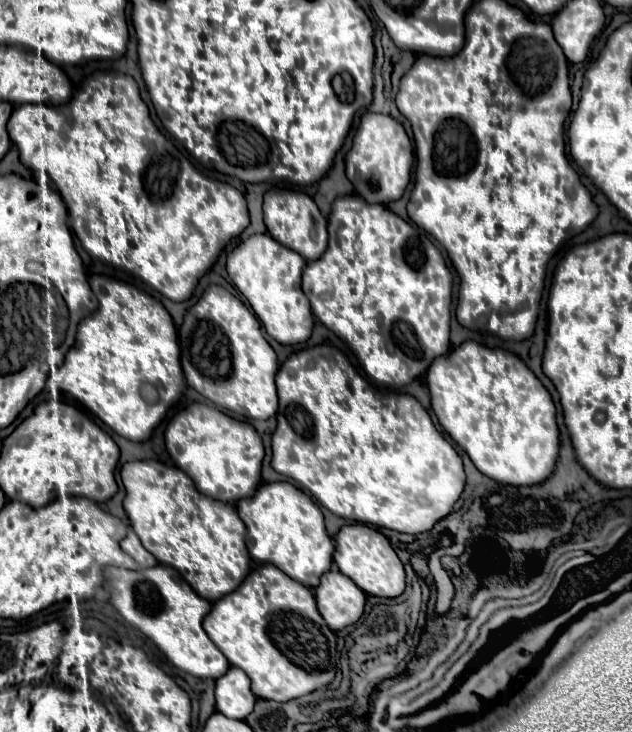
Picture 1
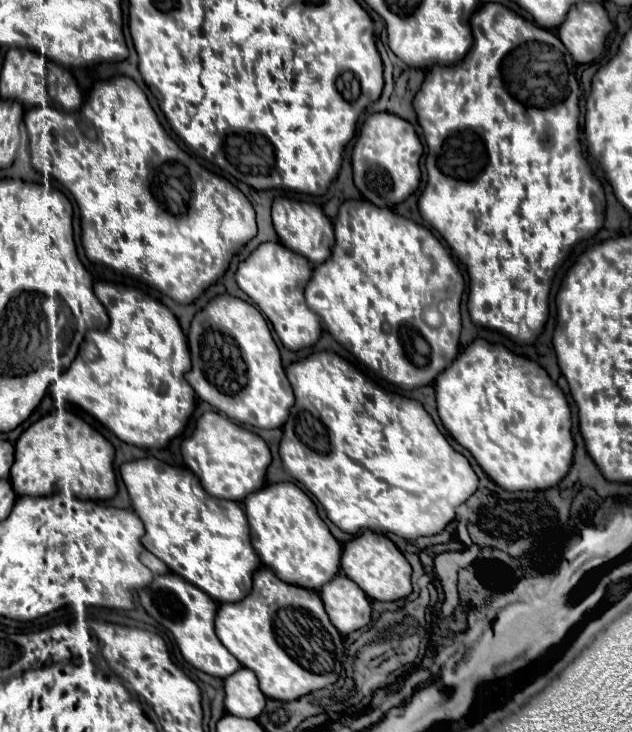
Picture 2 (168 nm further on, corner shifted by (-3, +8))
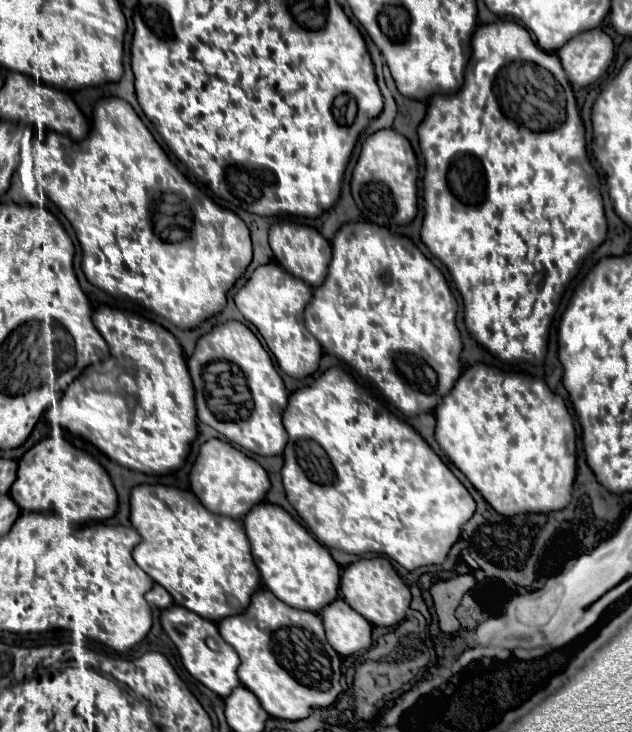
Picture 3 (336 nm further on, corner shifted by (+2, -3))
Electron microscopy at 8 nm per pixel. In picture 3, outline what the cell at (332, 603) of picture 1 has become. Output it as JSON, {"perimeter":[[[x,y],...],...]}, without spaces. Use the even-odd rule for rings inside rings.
{"perimeter":[[[335,600],[319,614],[329,644],[341,654],[351,656],[371,646],[371,624],[355,612],[345,600]]]}

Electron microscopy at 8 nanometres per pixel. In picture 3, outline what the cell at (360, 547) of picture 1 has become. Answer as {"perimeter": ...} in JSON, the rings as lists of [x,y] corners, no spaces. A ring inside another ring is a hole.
{"perimeter":[[[369,558],[369,560],[359,560],[353,562],[343,570],[341,576],[341,596],[343,600],[359,612],[369,624],[373,626],[395,626],[399,624],[409,608],[411,602],[411,592],[391,566],[387,558]]]}

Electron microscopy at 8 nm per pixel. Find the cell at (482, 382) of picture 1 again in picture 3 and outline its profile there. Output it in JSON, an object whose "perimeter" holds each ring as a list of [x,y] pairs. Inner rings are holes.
{"perimeter":[[[487,364],[463,369],[455,388],[435,408],[435,438],[445,456],[465,474],[475,490],[503,516],[523,512],[555,512],[567,508],[573,494],[577,470],[575,428],[565,400],[557,396],[542,379],[528,374],[506,372]]]}

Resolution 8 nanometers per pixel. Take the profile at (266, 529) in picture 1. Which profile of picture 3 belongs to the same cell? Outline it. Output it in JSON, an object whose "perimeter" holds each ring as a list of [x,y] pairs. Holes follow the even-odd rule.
{"perimeter":[[[257,504],[243,520],[253,560],[261,572],[263,584],[287,606],[319,614],[339,596],[341,568],[331,558],[329,550],[319,544],[297,520],[281,506]]]}

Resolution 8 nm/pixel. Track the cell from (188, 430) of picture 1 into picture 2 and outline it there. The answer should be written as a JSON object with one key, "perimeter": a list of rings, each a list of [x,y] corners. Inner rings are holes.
{"perimeter":[[[206,411],[196,421],[192,435],[182,441],[180,453],[184,463],[194,469],[194,475],[200,479],[208,495],[236,503],[244,501],[248,493],[264,487],[266,467],[272,461],[270,449],[258,433],[232,423],[228,417],[224,417],[224,413],[218,411]]]}

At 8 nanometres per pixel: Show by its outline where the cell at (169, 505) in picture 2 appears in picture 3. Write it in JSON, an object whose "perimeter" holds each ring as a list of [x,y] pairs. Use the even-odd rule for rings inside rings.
{"perimeter":[[[143,484],[131,492],[131,524],[141,536],[139,546],[133,550],[135,562],[173,596],[175,604],[211,622],[237,614],[237,600],[239,612],[247,610],[261,576],[241,522],[207,512],[193,492]]]}

